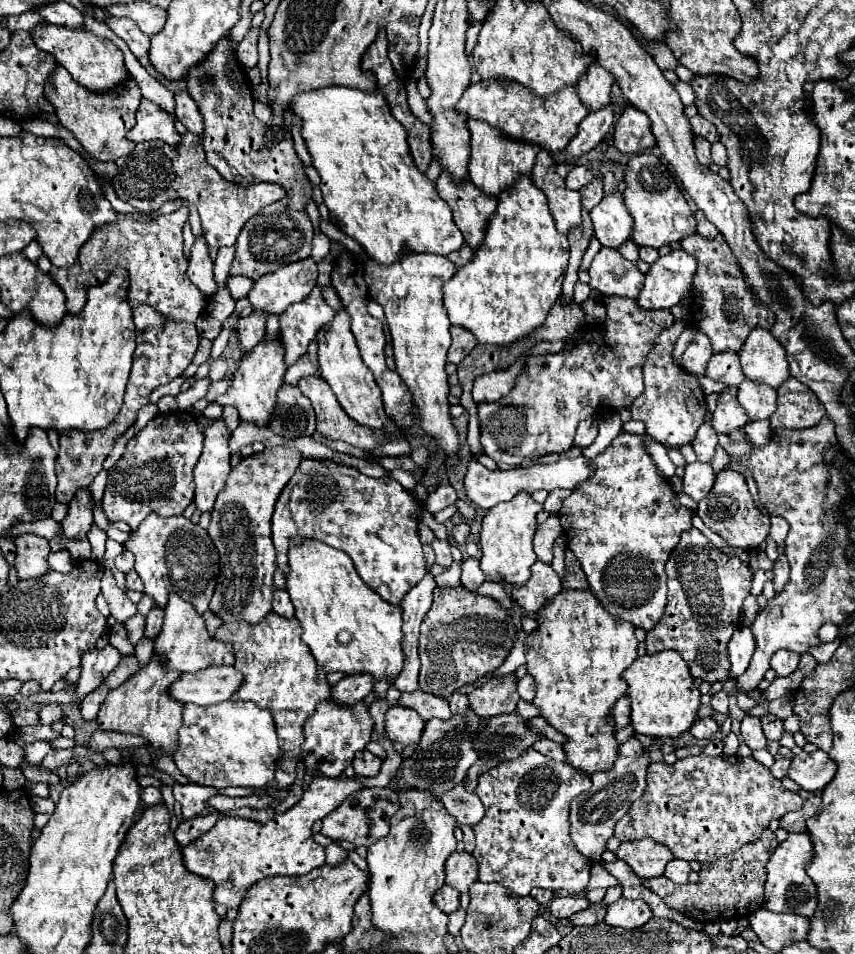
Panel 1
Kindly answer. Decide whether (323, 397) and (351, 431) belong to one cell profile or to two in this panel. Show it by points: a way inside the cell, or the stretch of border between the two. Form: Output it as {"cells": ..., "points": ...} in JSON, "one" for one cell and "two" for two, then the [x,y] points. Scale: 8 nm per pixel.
{"cells":"one","points":[[340,414]]}

